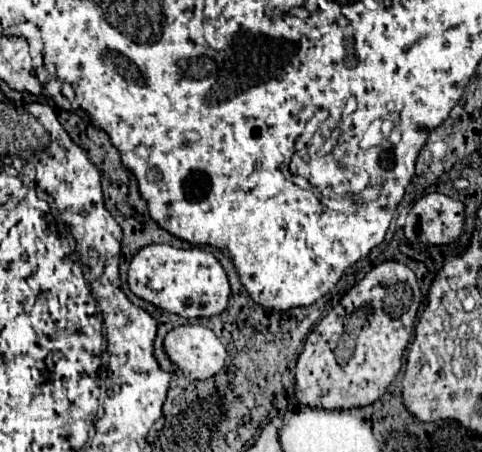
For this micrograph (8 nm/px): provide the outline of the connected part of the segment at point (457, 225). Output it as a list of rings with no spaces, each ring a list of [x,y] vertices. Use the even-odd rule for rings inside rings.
[[[440,193],[418,199],[406,215],[404,233],[410,241],[446,245],[458,239],[464,229],[464,205]]]

